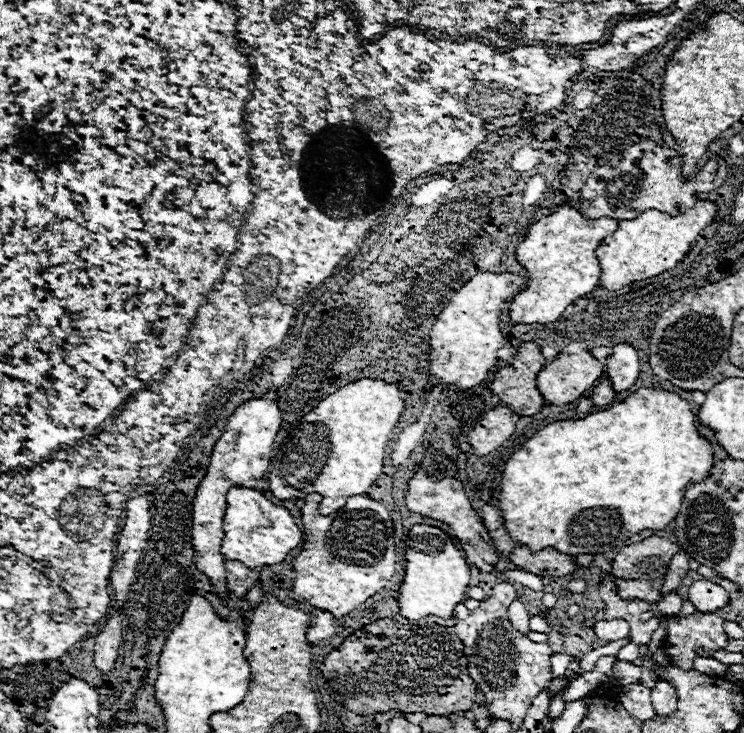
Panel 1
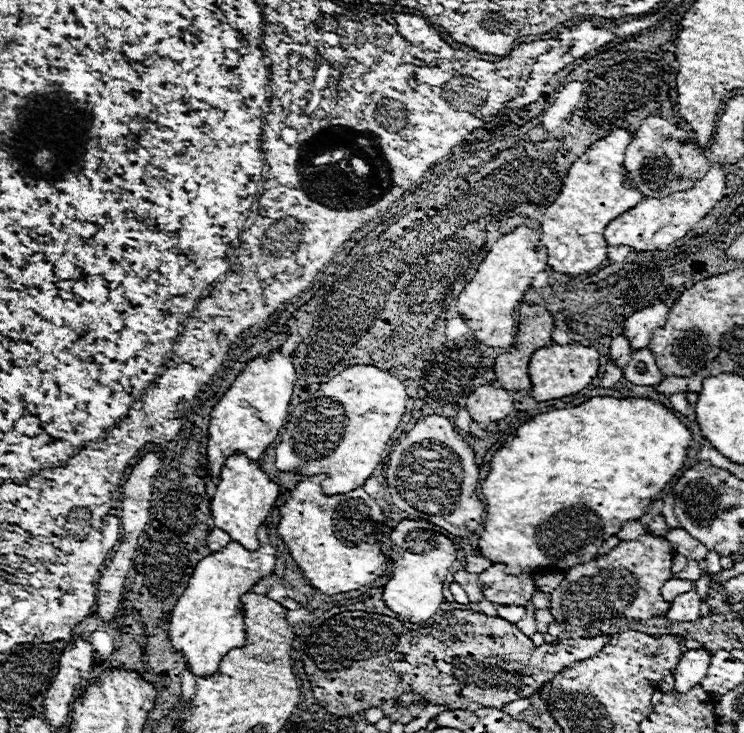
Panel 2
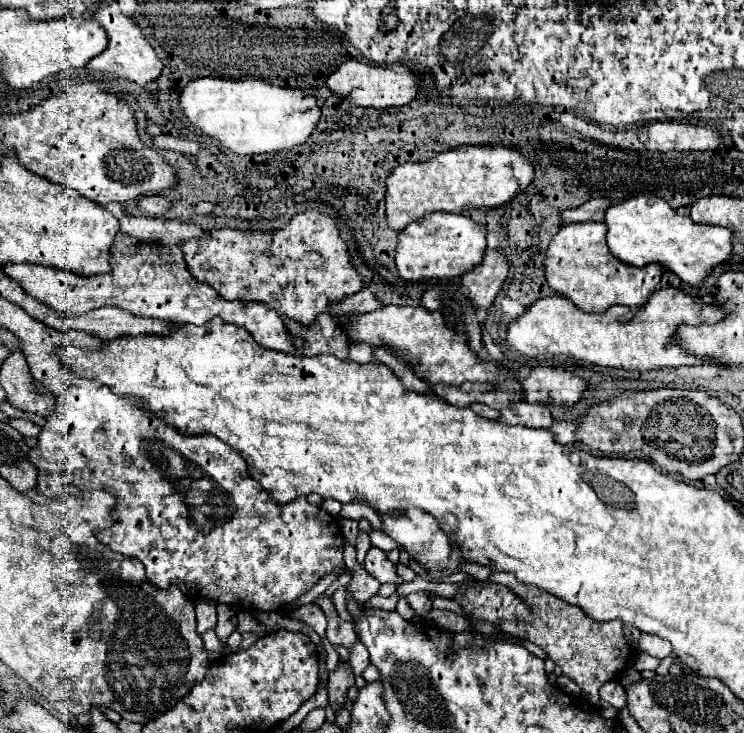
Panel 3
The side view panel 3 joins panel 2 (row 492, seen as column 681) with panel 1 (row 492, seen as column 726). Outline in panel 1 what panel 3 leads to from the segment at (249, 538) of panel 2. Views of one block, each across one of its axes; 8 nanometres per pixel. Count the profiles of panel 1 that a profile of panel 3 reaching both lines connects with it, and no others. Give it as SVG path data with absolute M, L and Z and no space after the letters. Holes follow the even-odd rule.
M232 488L226 496L226 504L224 540L220 548L226 560L238 560L248 568L272 566L286 560L288 552L302 544L302 532L298 530L290 512L270 502L262 492L250 488Z

